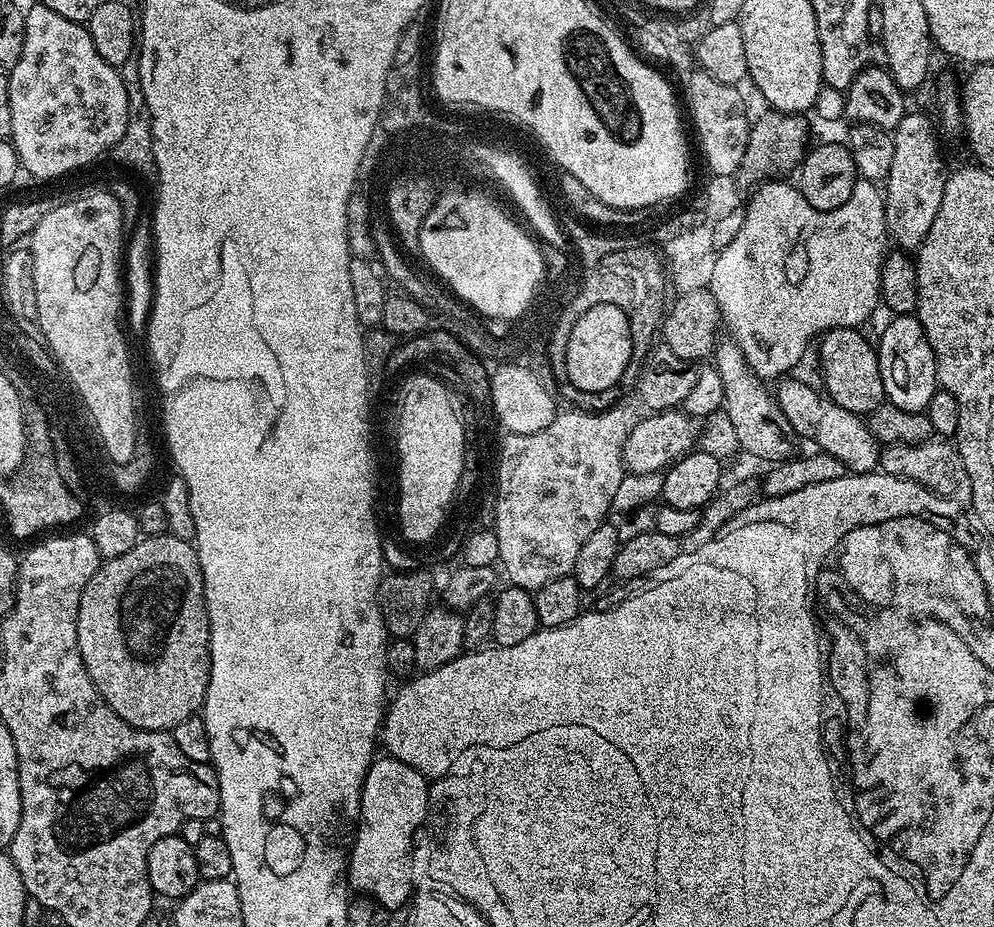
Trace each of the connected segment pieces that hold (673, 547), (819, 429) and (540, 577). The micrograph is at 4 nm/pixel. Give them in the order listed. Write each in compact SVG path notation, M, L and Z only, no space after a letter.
M740 480L737 484L732 484L713 496L712 501L704 505L700 518L700 525L690 534L685 536L675 536L674 534L662 534L655 530L649 532L640 532L637 536L632 536L623 541L620 546L618 558L614 558L614 566L612 567L612 576L635 576L635 575L652 575L652 572L664 560L671 559L671 556L678 552L689 554L698 547L699 541L704 541L705 537L714 537L716 532L721 528L731 524L732 519L743 510L744 507L753 503L758 496L758 484L752 480Z
M781 379L775 385L774 395L797 437L805 436L819 451L838 458L849 473L873 471L880 463L882 445L870 434L867 423L859 415L836 405L827 394L819 392L819 396L810 385L792 379Z
M620 408L605 412L561 411L538 434L518 434L504 447L500 471L499 519L494 523L498 534L498 564L508 575L507 583L518 588L535 590L554 582L554 578L571 576L574 562L586 538L609 519L612 499L618 491L618 482L626 474L624 443L628 437L630 419Z

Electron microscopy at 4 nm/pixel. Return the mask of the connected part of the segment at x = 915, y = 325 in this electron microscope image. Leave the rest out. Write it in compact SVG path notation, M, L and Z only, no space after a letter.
M896 314L884 328L880 344L876 348L880 360L882 386L887 403L898 406L898 410L924 412L930 398L938 390L936 359L934 350L922 330L919 320L912 314Z

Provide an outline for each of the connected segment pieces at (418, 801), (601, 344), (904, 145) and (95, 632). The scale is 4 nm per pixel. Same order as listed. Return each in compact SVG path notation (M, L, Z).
M387 754L373 759L371 766L368 768L368 773L366 774L364 785L362 786L362 794L360 795L360 818L356 825L356 834L352 842L352 851L348 853L348 882L357 893L365 896L371 896L381 909L388 908L387 910L395 910L405 907L405 905L409 903L410 897L413 895L412 849L414 847L414 837L417 835L418 829L425 823L425 821L427 821L428 818L429 787L429 781L421 774L421 772L419 772L417 768L406 766L406 762L395 760L393 756L389 756Z
M596 306L582 314L578 326L572 327L573 345L570 348L570 364L574 378L578 378L585 390L617 387L624 367L633 363L634 349L630 322L620 317L620 312L604 306Z
M905 113L902 121L892 130L892 141L894 142L894 157L890 166L890 174L884 181L885 207L887 216L887 228L889 237L893 243L904 250L917 249L929 233L933 225L934 217L938 214L938 208L942 202L942 191L948 177L948 169L944 166L940 144L936 136L936 126L929 118L922 114Z
M171 534L144 536L134 550L101 563L78 602L78 650L98 694L126 722L142 730L167 732L203 709L212 669L204 579L196 549Z

